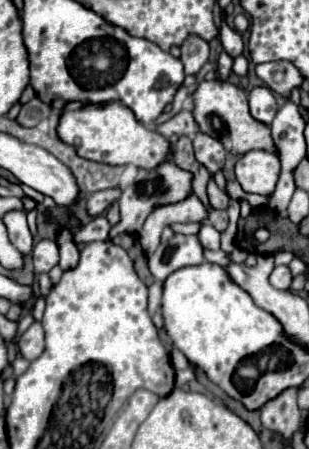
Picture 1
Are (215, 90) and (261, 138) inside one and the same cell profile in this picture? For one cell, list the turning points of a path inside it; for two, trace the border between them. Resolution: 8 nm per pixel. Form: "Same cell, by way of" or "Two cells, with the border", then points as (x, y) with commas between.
Same cell, by way of (243, 128)

